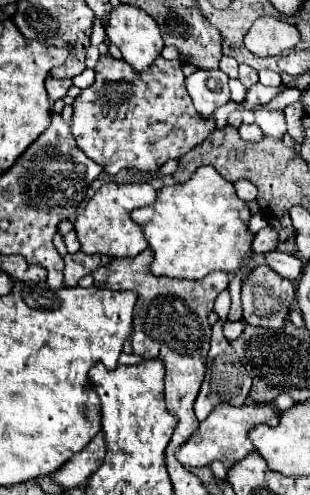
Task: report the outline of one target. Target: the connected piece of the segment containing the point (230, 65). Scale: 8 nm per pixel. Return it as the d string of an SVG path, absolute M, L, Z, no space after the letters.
M222 56L220 60L220 66L222 66L222 72L228 74L230 78L238 78L238 62L230 56Z

